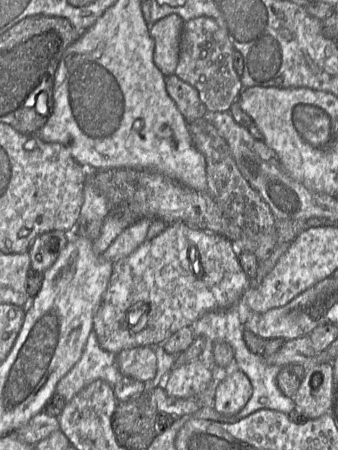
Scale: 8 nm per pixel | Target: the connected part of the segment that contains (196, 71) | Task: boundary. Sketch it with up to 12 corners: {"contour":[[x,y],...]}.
{"contour":[[213,18],[184,22],[175,75],[208,112],[243,86],[235,49]]}

